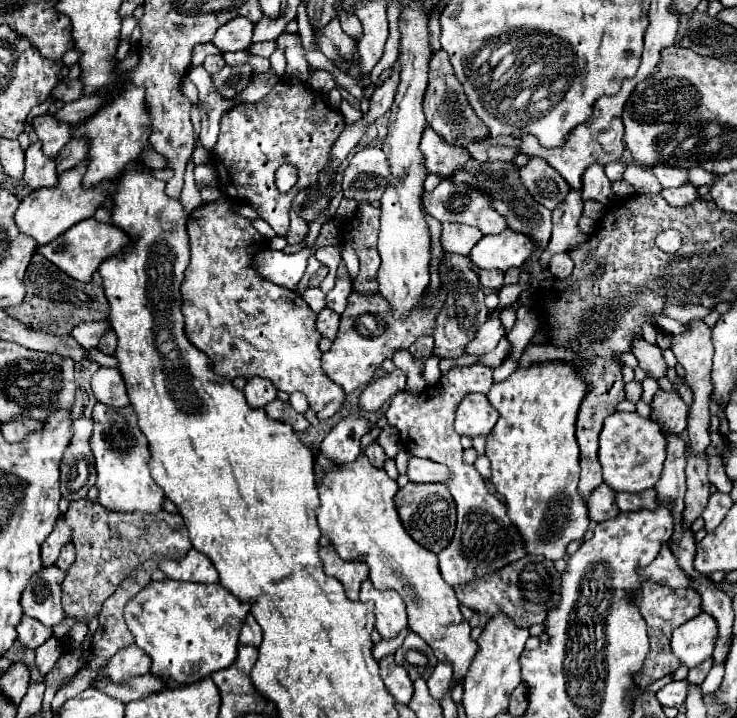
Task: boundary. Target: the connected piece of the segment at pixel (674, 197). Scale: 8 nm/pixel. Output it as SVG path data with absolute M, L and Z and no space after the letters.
M685 185L685 187L679 187L679 189L663 189L661 195L673 207L685 207L685 205L693 203L695 199L699 199L699 193L693 185Z

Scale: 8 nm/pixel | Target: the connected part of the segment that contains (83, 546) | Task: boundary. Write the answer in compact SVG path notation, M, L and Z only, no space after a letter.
M71 501L65 521L73 527L73 545L77 559L67 571L63 583L63 605L67 615L91 621L119 583L147 559L181 559L193 547L181 515L161 511L155 515L115 513L97 501Z

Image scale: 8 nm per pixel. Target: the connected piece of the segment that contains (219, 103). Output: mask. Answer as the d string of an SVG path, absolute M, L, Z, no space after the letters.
M203 67L189 69L189 77L199 89L199 109L201 109L201 125L203 125L199 139L207 151L213 151L219 137L219 121L223 113L235 107L235 103L233 99L225 99L223 95L219 95L219 91L213 87L211 75Z

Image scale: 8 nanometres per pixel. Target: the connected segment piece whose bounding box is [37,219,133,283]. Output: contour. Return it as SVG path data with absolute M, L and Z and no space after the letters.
M87 219L87 221L81 221L81 223L73 225L69 231L61 233L57 239L53 239L53 243L41 245L37 251L41 255L45 255L51 263L55 263L61 271L65 271L69 277L73 277L77 281L83 281L83 283L89 283L91 275L99 269L99 265L105 259L121 255L125 249L129 249L131 243L133 243L131 237L125 231L121 231L119 227L99 223L95 219Z

